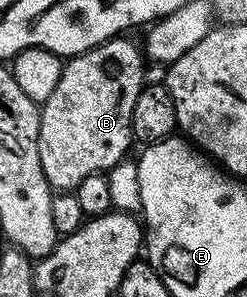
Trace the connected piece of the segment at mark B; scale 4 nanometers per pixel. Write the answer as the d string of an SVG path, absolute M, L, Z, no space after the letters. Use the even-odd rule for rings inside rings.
M131 37L106 39L101 45L89 49L80 55L72 55L64 62L61 81L57 89L49 93L39 112L39 152L41 169L55 191L74 191L85 177L106 173L123 162L127 150L133 144L131 122L133 104L137 102L137 93L145 86L143 73L145 56L140 44Z

